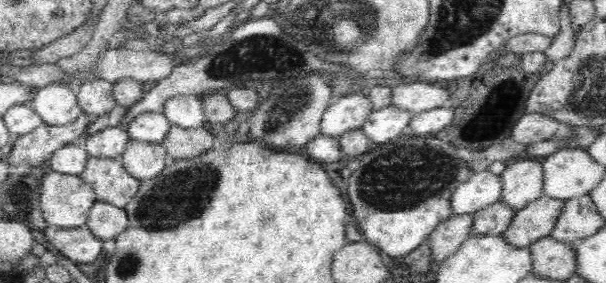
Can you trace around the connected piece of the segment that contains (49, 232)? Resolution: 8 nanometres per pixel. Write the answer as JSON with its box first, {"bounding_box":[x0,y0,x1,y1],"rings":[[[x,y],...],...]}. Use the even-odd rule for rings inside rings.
{"bounding_box":[43,224,103,263],"rings":[[[86,224],[77,228],[49,225],[43,233],[48,243],[52,244],[62,257],[74,263],[92,263],[102,251],[103,240],[96,237]]]}

